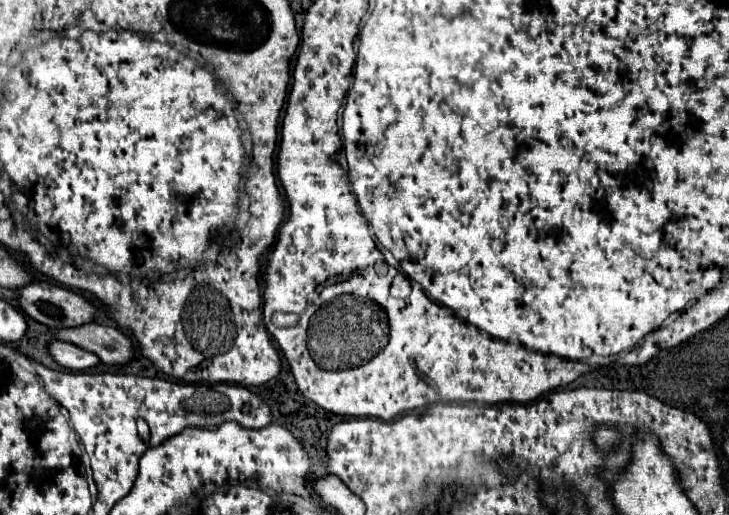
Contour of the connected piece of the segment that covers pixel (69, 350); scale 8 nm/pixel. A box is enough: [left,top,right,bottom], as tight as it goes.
[50,341,100,371]

